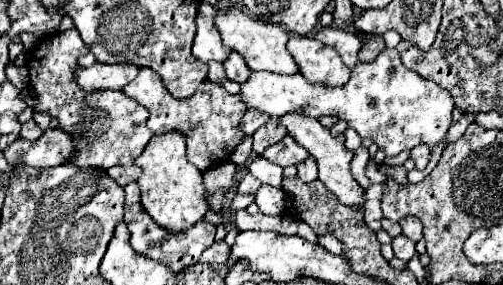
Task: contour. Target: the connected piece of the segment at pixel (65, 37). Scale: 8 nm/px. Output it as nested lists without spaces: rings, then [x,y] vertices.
[[[76,29],[42,37],[36,47],[32,47],[26,65],[30,71],[30,87],[40,101],[36,111],[46,111],[52,117],[58,117],[60,129],[72,135],[76,145],[74,165],[102,169],[110,169],[112,165],[132,165],[154,135],[146,127],[148,111],[122,91],[80,91],[74,81],[74,71],[78,69],[78,57],[86,53],[88,47],[82,43]]]

